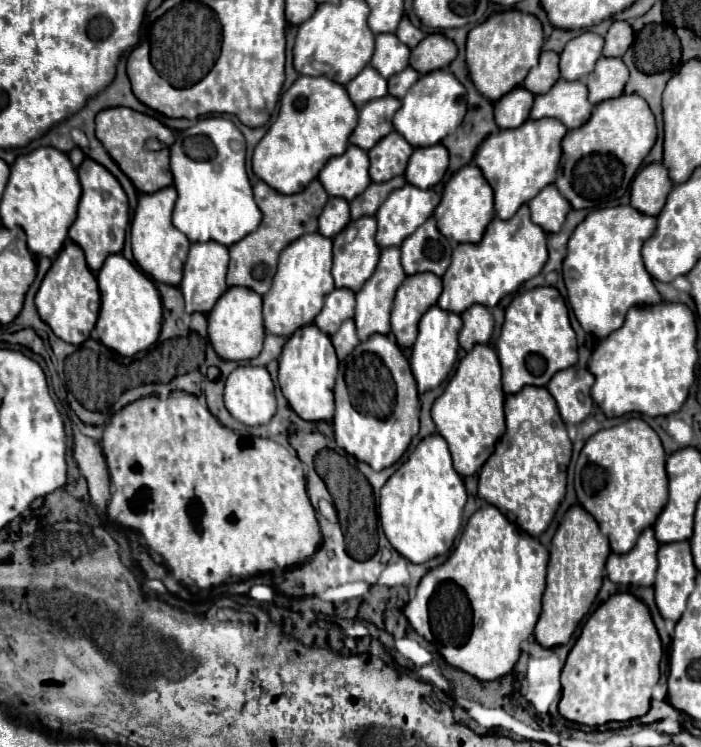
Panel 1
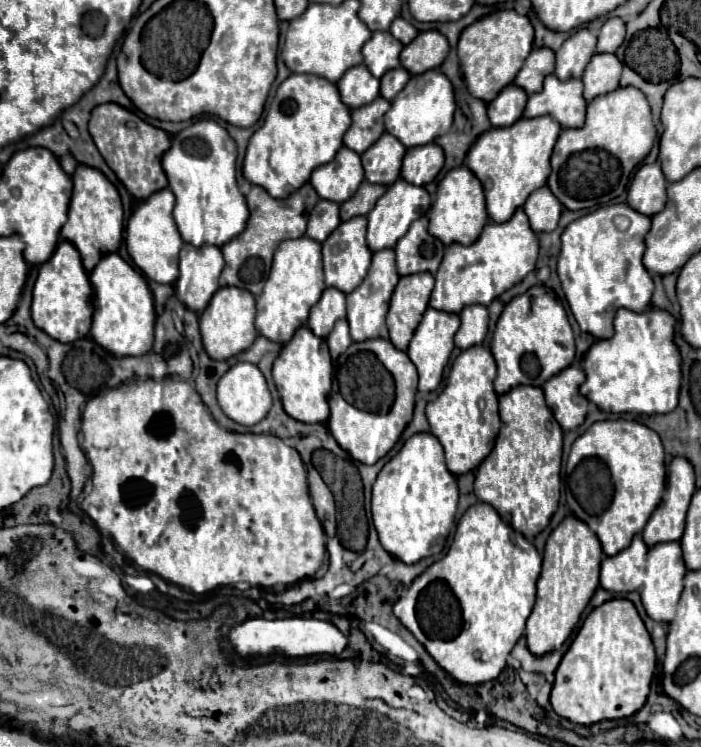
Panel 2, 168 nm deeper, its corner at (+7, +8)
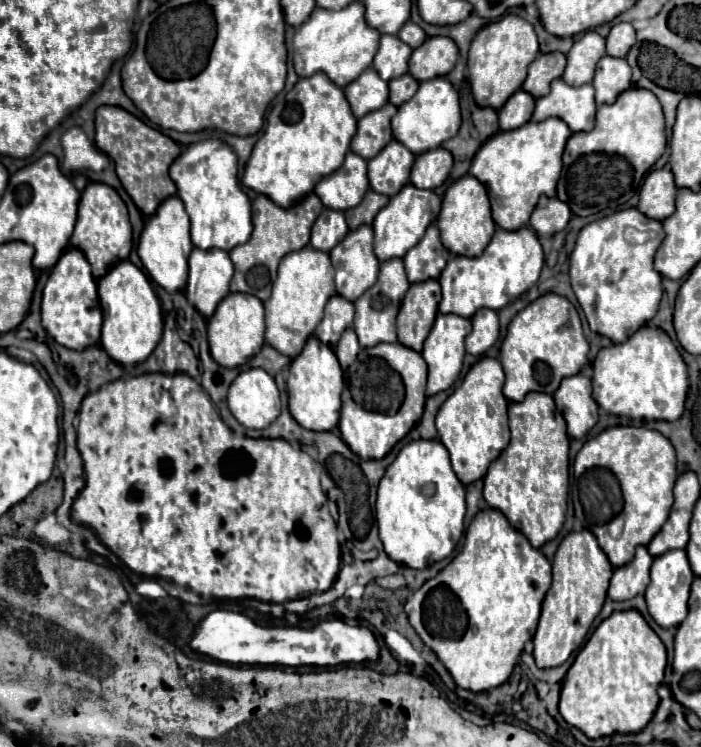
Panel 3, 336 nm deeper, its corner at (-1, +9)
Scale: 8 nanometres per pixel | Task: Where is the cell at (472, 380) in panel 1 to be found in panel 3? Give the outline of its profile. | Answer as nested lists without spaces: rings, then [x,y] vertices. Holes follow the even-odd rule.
[[[484,357],[464,377],[462,385],[444,401],[436,415],[436,429],[440,441],[450,453],[452,467],[464,485],[482,479],[488,465],[506,449],[510,441],[508,431],[508,401],[502,395],[504,371],[498,359]]]

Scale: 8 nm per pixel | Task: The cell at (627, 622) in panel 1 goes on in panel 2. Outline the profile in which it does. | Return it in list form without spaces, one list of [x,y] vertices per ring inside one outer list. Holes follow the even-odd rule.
[[[626,598],[608,600],[586,616],[562,656],[550,696],[552,708],[558,716],[586,726],[600,720],[628,718],[644,706],[654,668],[654,646],[636,606]]]

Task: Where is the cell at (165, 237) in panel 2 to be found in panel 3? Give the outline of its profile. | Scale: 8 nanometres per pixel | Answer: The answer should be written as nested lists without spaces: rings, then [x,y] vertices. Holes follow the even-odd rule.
[[[168,197],[156,211],[156,215],[146,221],[146,227],[140,235],[138,255],[142,259],[144,269],[148,271],[150,279],[164,287],[168,293],[184,291],[188,281],[188,253],[192,251],[190,241],[190,221],[184,211],[184,203],[178,197]]]

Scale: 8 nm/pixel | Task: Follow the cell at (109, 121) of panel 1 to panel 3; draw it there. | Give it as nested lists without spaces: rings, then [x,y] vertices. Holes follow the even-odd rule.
[[[98,107],[96,111],[96,147],[106,153],[114,165],[118,179],[122,181],[122,187],[132,197],[134,205],[144,213],[152,215],[156,213],[160,201],[164,197],[176,195],[176,185],[168,177],[168,169],[172,161],[180,155],[180,145],[174,143],[170,137],[160,133],[158,129],[148,127],[138,117],[130,115],[128,111],[120,107]]]

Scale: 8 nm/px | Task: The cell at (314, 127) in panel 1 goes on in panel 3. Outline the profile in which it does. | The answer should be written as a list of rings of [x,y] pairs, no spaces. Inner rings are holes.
[[[324,73],[300,79],[292,91],[278,97],[272,105],[266,129],[246,163],[242,185],[290,209],[312,193],[320,177],[340,169],[356,133],[356,123],[358,119],[352,115],[344,91]]]

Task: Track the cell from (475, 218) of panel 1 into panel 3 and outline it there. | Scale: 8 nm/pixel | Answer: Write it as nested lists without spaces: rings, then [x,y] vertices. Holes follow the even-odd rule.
[[[464,175],[446,189],[446,195],[442,201],[442,211],[438,215],[438,229],[440,229],[444,247],[454,255],[480,257],[480,253],[486,249],[488,241],[492,239],[492,233],[496,231],[496,225],[492,221],[488,193],[486,193],[484,185],[480,185],[480,181],[476,181],[476,177]]]

